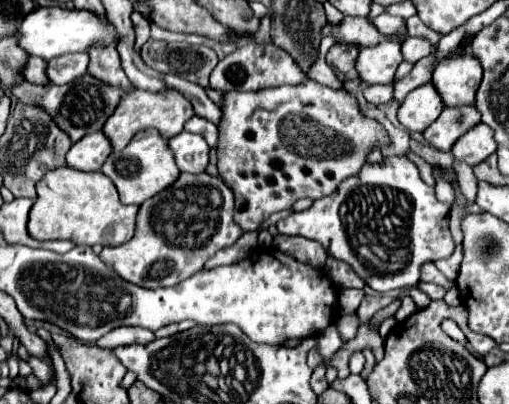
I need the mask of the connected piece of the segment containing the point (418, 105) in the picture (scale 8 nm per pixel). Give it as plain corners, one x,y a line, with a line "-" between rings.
425,83
405,97
399,107
397,119
409,131
425,131
441,111
441,97
435,93
433,83

